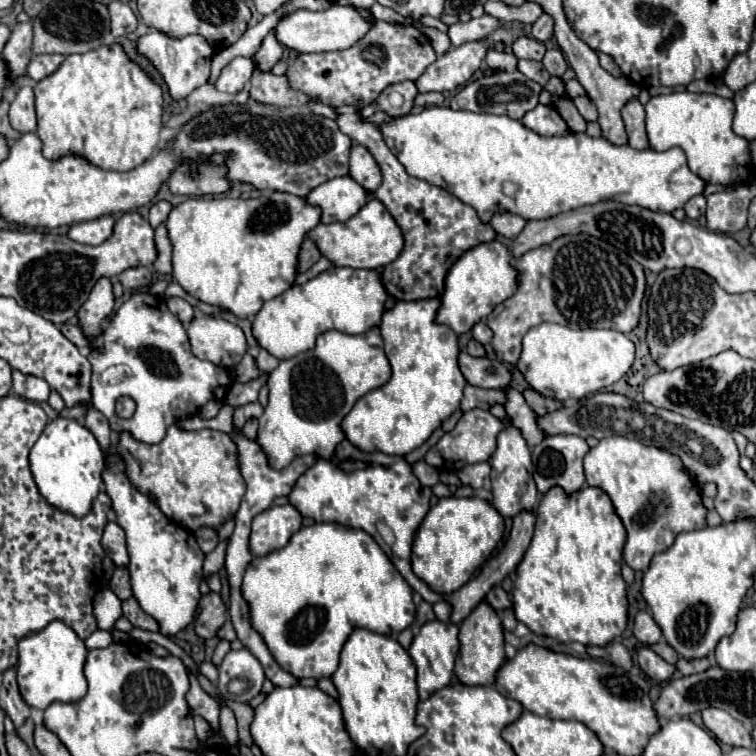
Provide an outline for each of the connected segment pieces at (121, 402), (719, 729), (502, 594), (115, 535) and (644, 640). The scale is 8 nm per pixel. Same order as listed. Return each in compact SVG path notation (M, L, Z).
M119 398L119 400L117 400L117 414L119 414L121 418L131 418L133 412L135 412L133 400L129 400L129 398Z
M707 708L701 716L703 716L705 728L719 742L729 744L729 746L743 746L743 748L753 746L751 732L745 730L743 724L739 724L737 720L733 720L733 716L729 716L729 712L725 712L721 708Z
M501 586L491 588L491 590L489 590L489 594L485 596L485 600L487 600L487 602L489 602L497 612L501 612L501 610L505 610L505 608L511 608L509 594L507 594Z
M109 522L103 532L101 540L105 552L117 566L127 566L129 564L129 554L127 554L127 544L125 544L125 532L117 522Z
M641 610L641 612L637 612L637 616L635 616L633 636L635 636L641 644L651 646L651 644L655 644L655 642L661 638L661 628L657 628L657 624L655 624L655 620L651 618L649 612Z

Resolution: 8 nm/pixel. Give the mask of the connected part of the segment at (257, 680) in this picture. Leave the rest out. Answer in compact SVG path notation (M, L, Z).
M245 648L231 650L219 666L217 688L225 700L249 702L261 692L265 682L263 668L259 660Z

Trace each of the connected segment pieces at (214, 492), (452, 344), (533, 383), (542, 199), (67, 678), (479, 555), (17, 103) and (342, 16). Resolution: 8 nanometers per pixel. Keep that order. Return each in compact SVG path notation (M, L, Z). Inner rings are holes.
M173 424L159 444L145 444L135 440L129 432L121 432L115 450L125 464L129 482L139 492L153 496L169 520L191 532L201 526L219 528L237 512L245 494L237 446L225 432L209 428L183 430Z
M427 298L427 300L397 300L393 308L389 308L383 314L381 322L381 336L385 342L385 354L389 358L389 364L393 368L393 374L389 382L377 390L367 392L361 396L351 412L343 418L341 430L345 432L345 438L363 452L385 452L385 454L397 454L405 456L417 446L421 446L433 430L437 430L457 408L463 396L465 378L461 376L459 364L457 364L457 334L449 326L435 324L435 312L439 308L439 298Z
M543 322L523 336L523 350L517 368L535 392L565 402L569 398L585 398L615 384L627 374L633 358L633 342L617 330L571 330L561 324Z
M431 106L421 114L399 116L393 122L383 124L381 134L389 150L401 160L411 176L429 180L429 184L437 184L439 188L453 192L453 196L477 210L477 216L483 224L487 224L495 212L519 214L525 220L545 220L561 212L569 212L603 200L635 204L653 212L669 214L677 208L683 208L683 204L691 196L701 194L705 188L705 182L689 170L685 152L681 148L669 148L665 152L633 150L629 146L613 146L605 138L591 138L587 134L573 132L569 136L545 138L525 128L519 120L487 112ZM505 182L513 182L517 186L517 192L513 196L507 196L503 192Z
M53 620L41 632L25 636L17 644L19 664L17 664L17 682L21 688L23 700L31 708L45 710L53 702L77 702L87 692L87 680L83 674L85 664L85 644L83 640L59 620Z
M441 498L427 512L415 534L413 572L437 594L455 592L491 556L503 536L503 528L503 516L483 498Z
M21 86L17 90L17 96L15 96L15 100L11 102L11 108L9 108L9 120L11 120L11 126L21 134L37 130L33 90L29 86Z
M333 4L333 8L327 8L325 12L301 10L301 12L293 12L291 16L285 16L285 20L279 20L275 28L275 36L281 44L301 54L303 52L329 52L329 50L351 48L369 32L369 28L371 28L371 20L363 18L355 6Z

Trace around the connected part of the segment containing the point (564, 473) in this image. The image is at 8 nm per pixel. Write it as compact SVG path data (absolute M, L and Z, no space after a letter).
M545 436L541 444L537 444L531 452L533 456L533 478L537 482L537 490L545 494L551 486L561 486L565 492L577 492L585 484L583 474L583 456L589 452L589 446L579 436Z

